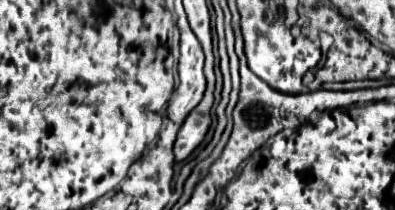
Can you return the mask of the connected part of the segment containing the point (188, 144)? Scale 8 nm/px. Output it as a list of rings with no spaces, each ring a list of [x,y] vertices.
[[[208,86],[200,106],[196,106],[196,110],[192,110],[192,114],[188,114],[188,122],[184,122],[184,126],[178,130],[178,138],[174,142],[176,162],[188,158],[194,152],[194,148],[198,148],[200,142],[204,140],[208,126],[210,126],[212,102],[214,102],[214,88]]]

